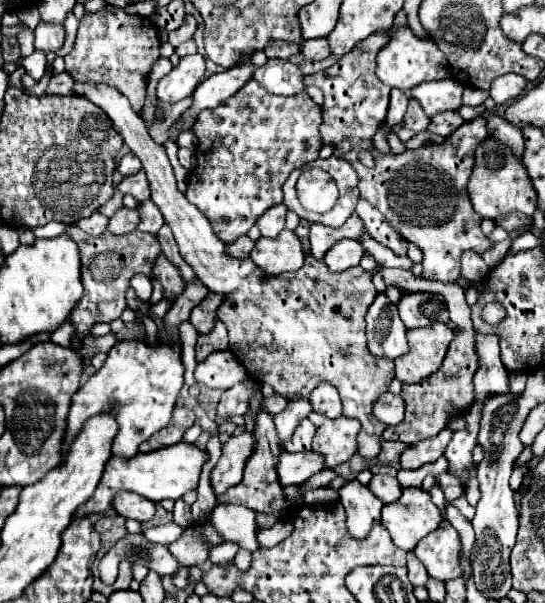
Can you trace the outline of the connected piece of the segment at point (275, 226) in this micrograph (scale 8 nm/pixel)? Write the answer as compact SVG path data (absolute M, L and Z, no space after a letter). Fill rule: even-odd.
M274 205L258 219L260 233L264 237L276 237L284 229L284 221L286 221L286 207L284 205Z

